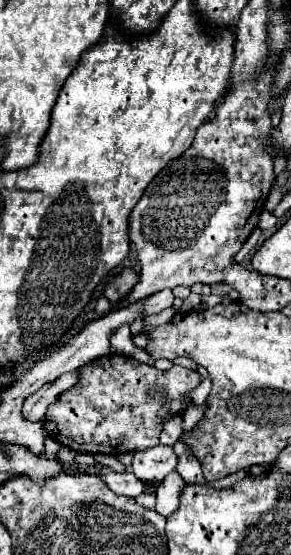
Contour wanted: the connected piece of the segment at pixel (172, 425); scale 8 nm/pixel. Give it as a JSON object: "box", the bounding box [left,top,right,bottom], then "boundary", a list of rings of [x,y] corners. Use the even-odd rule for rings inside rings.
{"box":[160,415,183,446],"boundary":[[[179,415],[177,417],[173,417],[173,419],[169,419],[163,425],[163,430],[160,434],[160,443],[173,446],[176,444],[182,433],[182,423],[183,417]]]}

